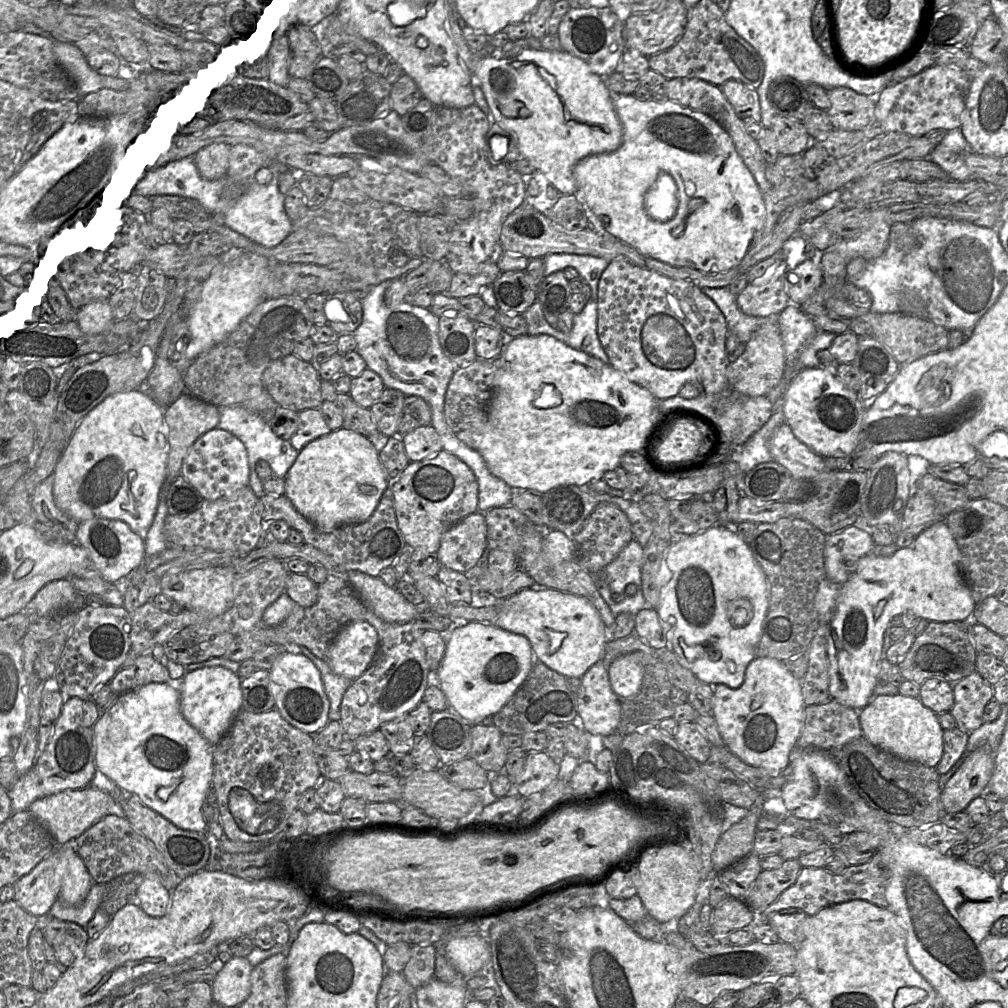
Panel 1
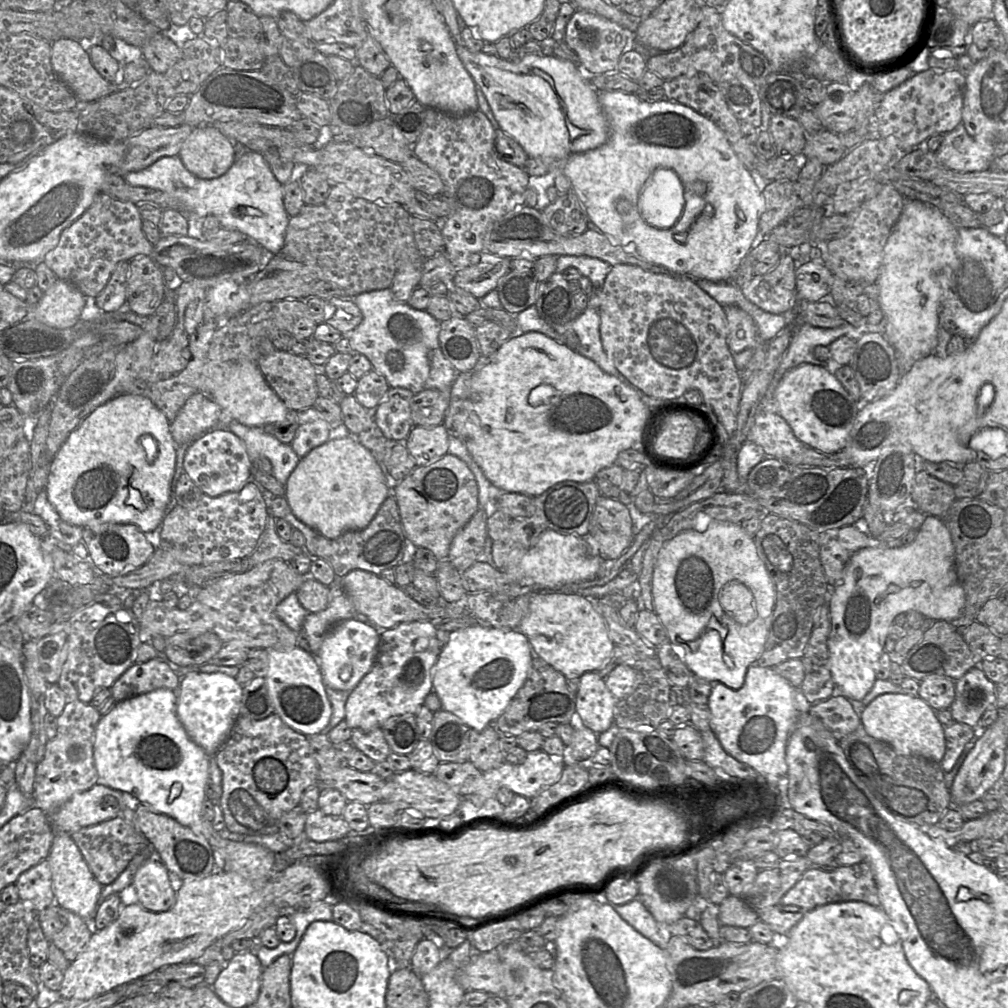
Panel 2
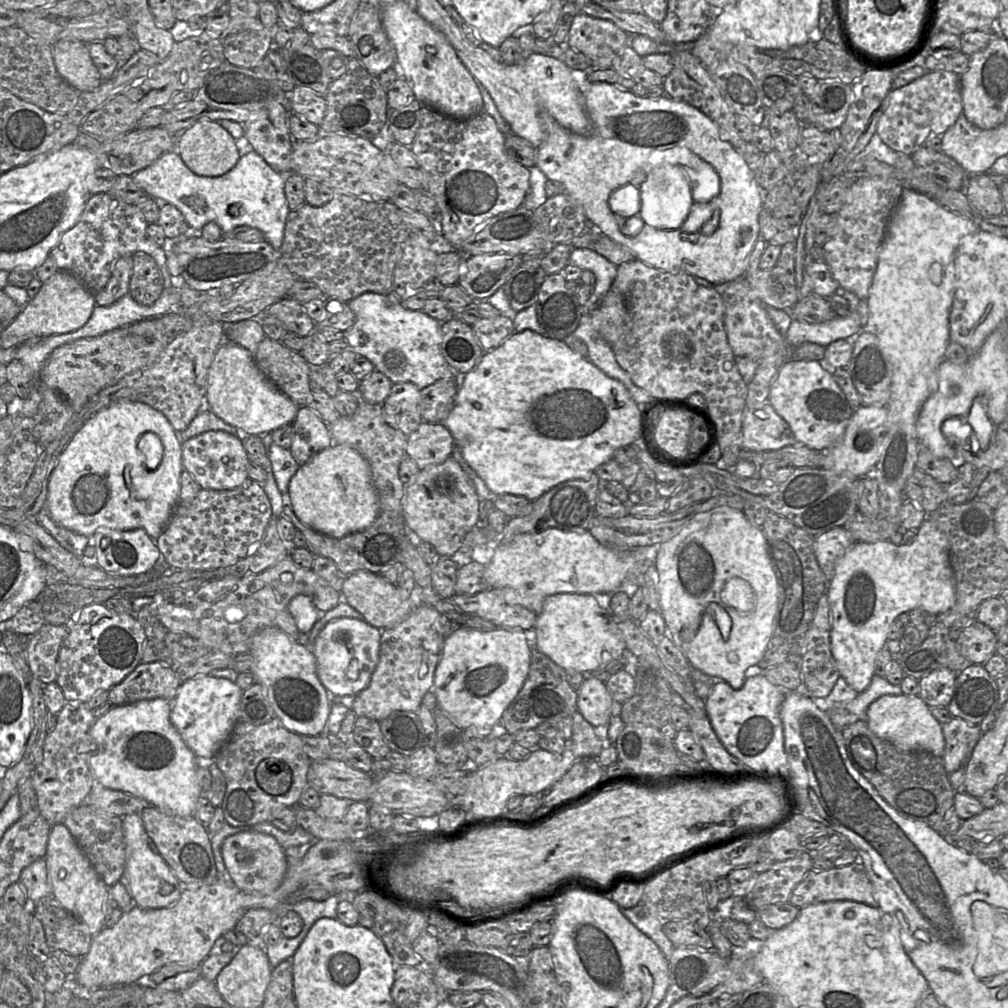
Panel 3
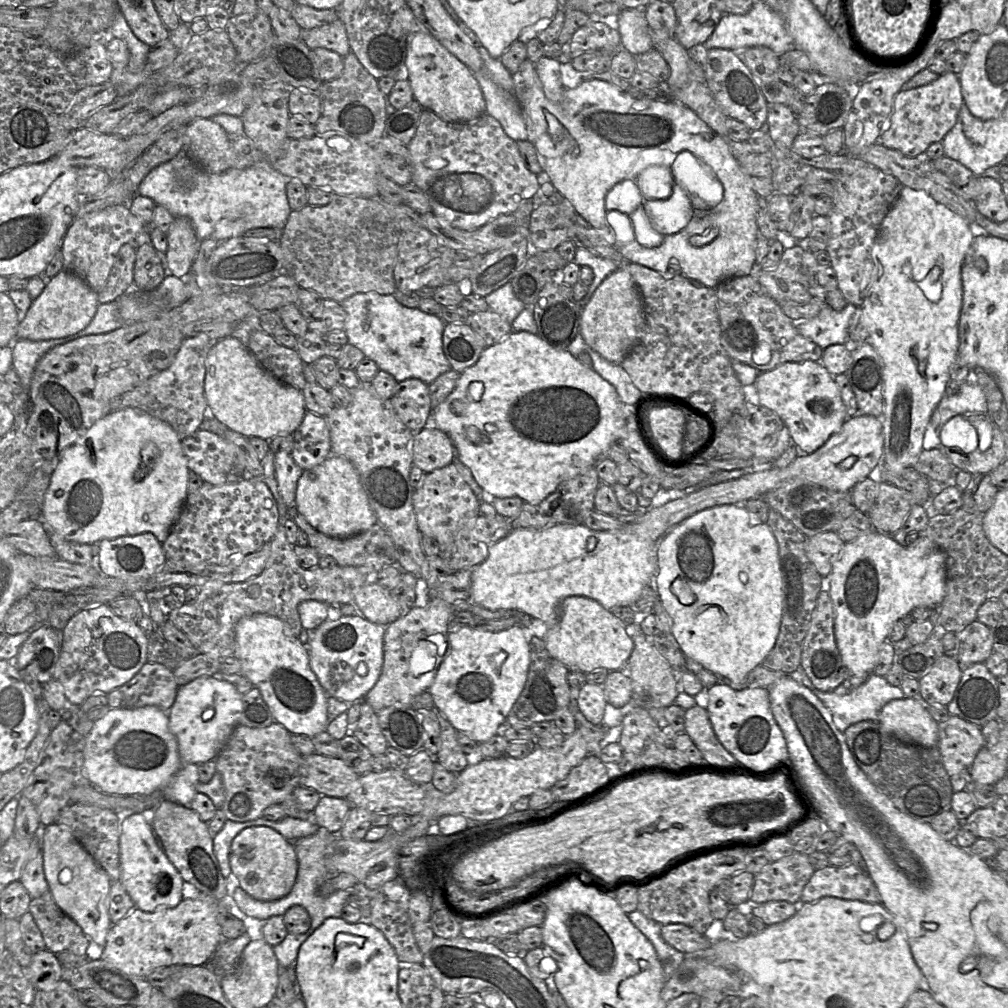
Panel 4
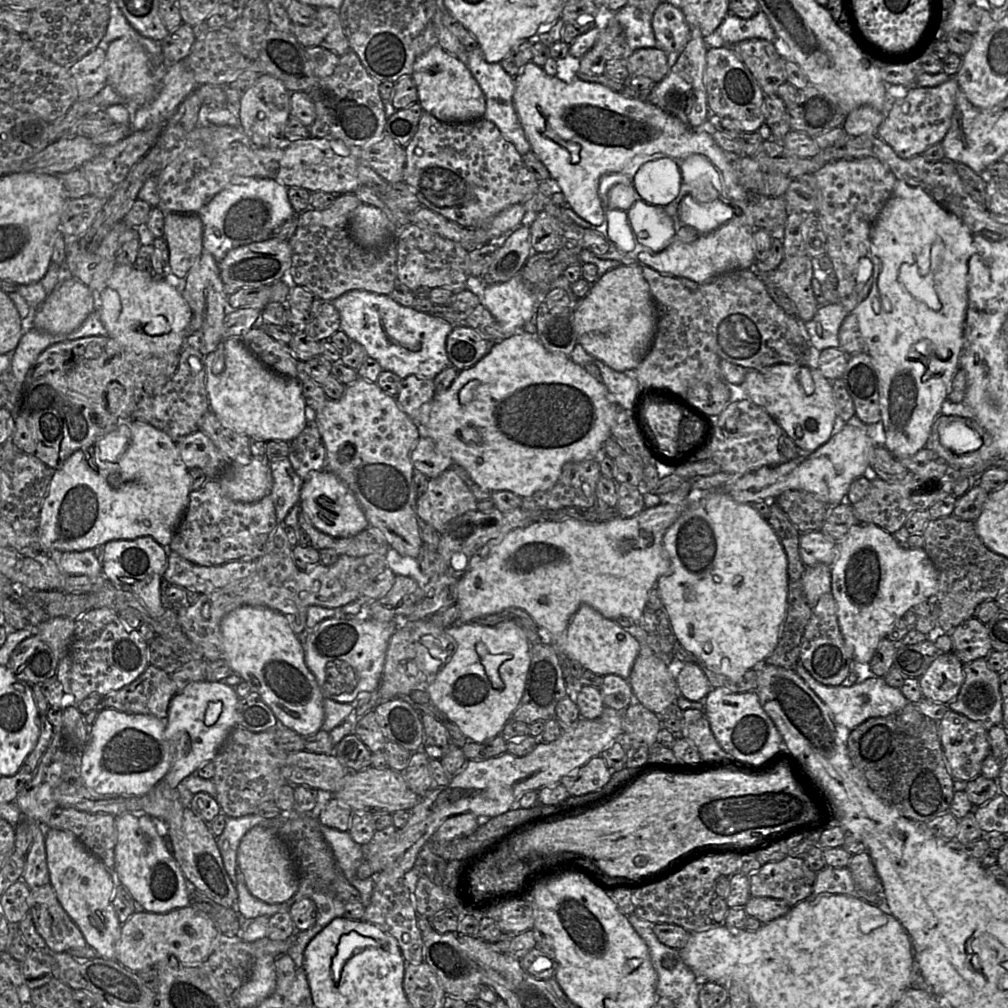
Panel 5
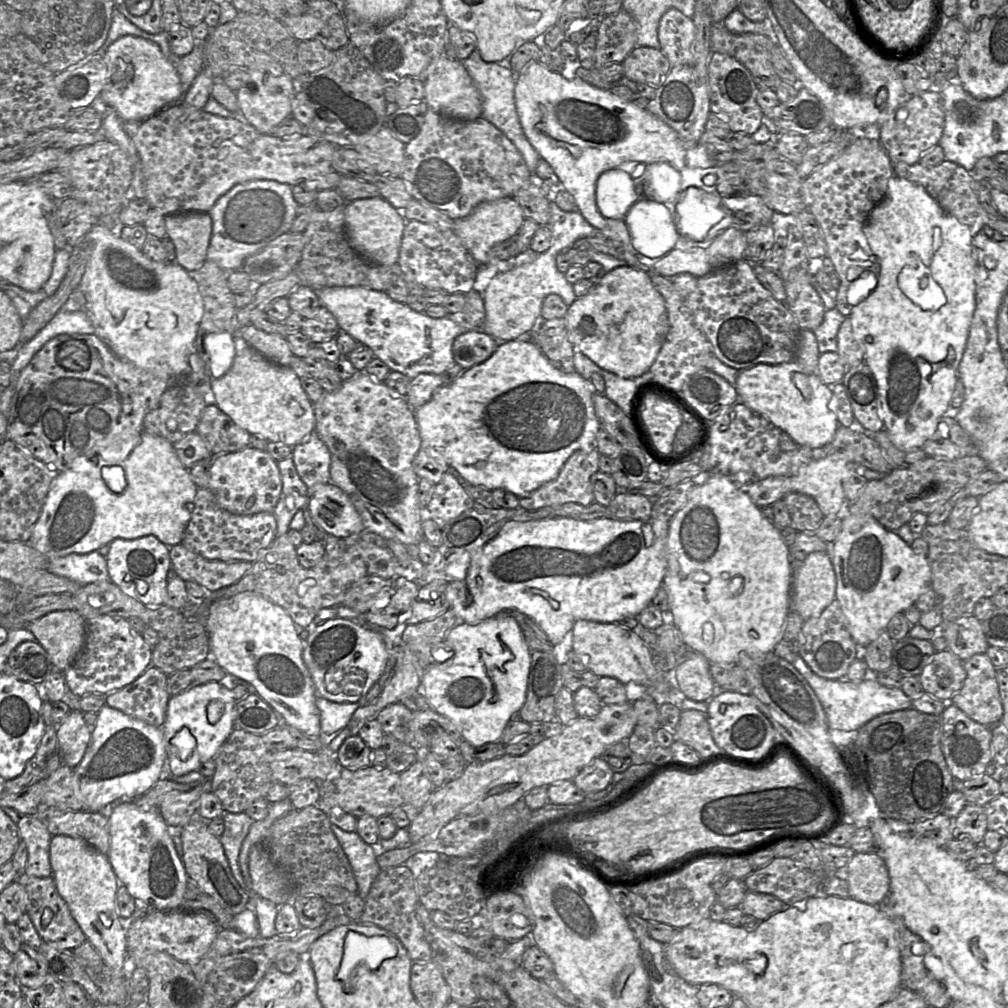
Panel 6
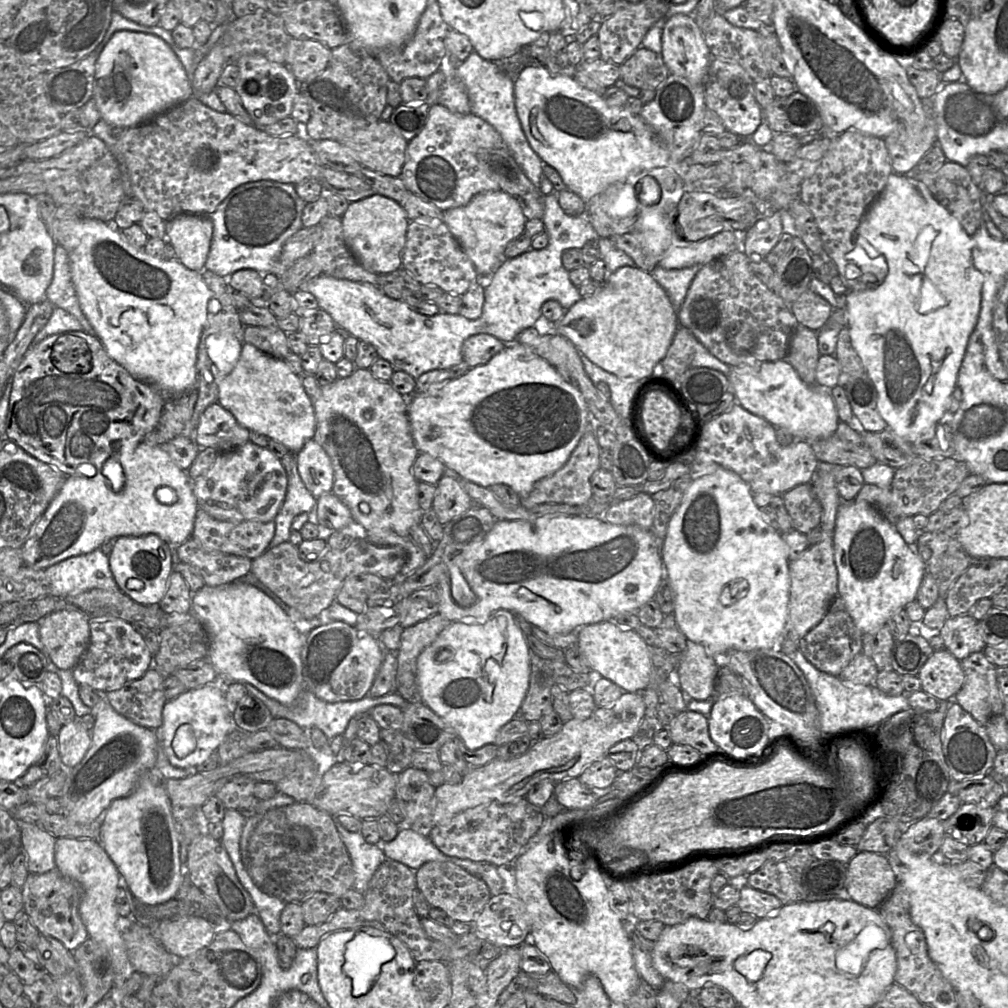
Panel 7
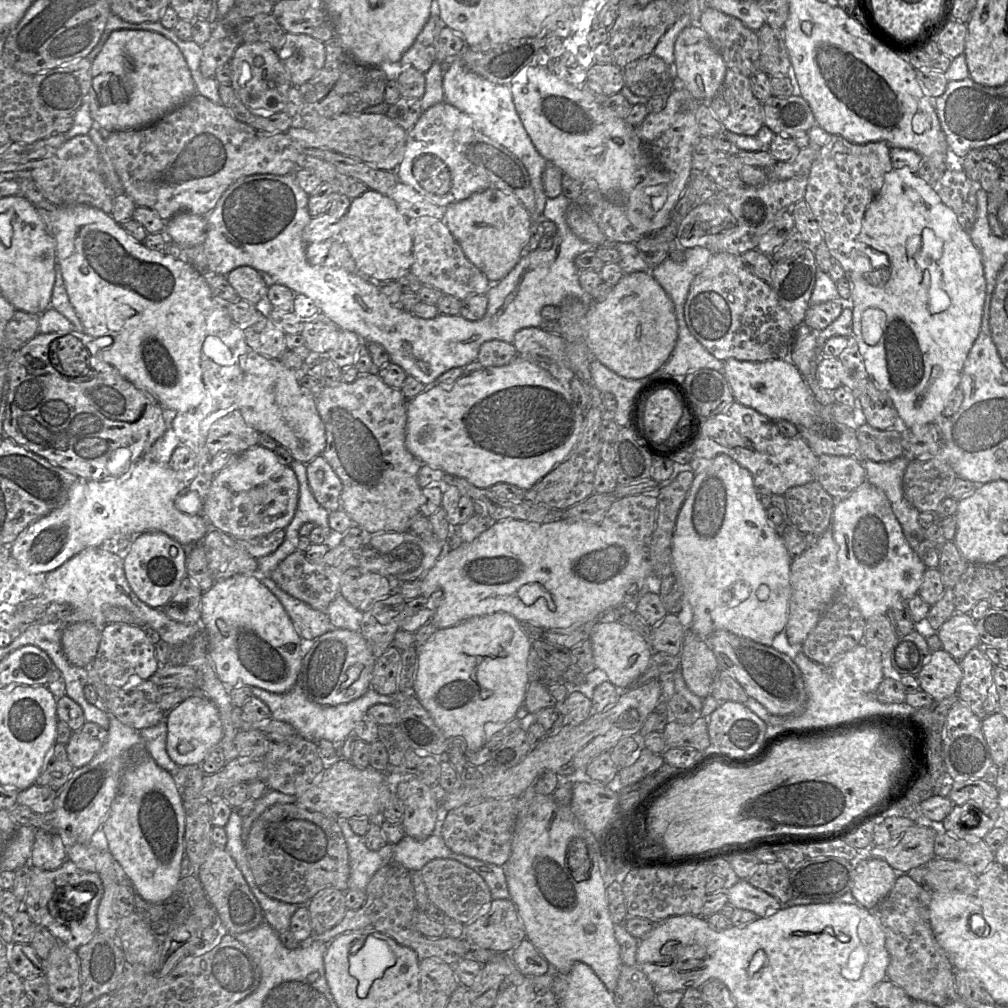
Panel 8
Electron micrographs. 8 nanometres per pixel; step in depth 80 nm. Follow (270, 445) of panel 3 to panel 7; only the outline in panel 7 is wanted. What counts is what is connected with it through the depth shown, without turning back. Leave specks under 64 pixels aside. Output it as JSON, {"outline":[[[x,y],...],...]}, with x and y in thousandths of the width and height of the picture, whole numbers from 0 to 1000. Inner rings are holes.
{"outline":[[[286,448],[279,459],[284,466],[286,481],[283,495],[275,509],[273,517],[273,531],[267,544],[287,537],[289,521],[294,512],[299,509],[306,509],[311,512],[314,494],[304,484],[295,464],[294,449]]]}

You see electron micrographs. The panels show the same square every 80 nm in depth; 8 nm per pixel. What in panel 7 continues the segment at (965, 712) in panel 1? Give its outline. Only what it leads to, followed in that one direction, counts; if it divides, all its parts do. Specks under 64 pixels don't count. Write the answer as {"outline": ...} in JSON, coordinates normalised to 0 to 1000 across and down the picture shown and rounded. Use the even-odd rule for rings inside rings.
{"outline":[[[968,647],[953,656],[957,668],[957,677],[945,695],[950,697],[971,718],[978,720],[981,714],[995,709],[996,700],[988,672],[988,661],[977,651],[976,647]]]}

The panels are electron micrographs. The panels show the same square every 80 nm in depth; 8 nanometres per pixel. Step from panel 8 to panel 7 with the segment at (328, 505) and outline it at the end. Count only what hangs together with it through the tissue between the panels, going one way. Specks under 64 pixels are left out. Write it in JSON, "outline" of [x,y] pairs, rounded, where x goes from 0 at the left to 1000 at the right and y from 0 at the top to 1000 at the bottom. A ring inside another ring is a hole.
{"outline":[[[312,435],[305,438],[293,452],[296,469],[313,494],[329,488],[331,468],[328,456]]]}

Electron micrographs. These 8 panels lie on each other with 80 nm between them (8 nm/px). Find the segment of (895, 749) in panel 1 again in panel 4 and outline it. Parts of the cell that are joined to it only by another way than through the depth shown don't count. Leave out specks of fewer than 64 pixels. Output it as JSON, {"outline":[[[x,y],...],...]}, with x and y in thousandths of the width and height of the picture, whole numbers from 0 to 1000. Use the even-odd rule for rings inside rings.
{"outline":[[[895,692],[881,696],[873,705],[871,716],[879,726],[892,734],[916,741],[929,741],[932,736],[930,717],[916,693]]]}

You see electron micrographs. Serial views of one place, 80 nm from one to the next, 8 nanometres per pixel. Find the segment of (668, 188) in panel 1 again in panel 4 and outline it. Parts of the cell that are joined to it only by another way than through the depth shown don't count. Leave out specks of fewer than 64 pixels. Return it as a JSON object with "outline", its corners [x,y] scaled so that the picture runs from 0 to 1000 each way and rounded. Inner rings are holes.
{"outline":[[[671,181],[664,196],[638,197],[637,204],[648,226],[659,234],[675,230],[688,214],[685,195]]]}

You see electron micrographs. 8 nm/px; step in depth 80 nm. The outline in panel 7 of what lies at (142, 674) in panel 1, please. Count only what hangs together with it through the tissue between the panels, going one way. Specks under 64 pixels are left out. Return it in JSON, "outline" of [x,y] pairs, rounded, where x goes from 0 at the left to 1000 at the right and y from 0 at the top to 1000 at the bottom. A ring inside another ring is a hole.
{"outline":[[[151,661],[140,673],[125,678],[117,685],[105,686],[105,692],[121,710],[159,727],[161,706],[166,696],[162,685],[163,674],[164,671]]]}

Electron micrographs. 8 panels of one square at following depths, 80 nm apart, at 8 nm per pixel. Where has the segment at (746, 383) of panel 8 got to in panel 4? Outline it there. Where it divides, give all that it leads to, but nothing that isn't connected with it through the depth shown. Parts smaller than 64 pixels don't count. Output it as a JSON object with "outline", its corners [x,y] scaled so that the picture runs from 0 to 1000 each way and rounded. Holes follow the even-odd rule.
{"outline":[[[813,358],[780,359],[766,367],[753,369],[745,392],[756,402],[768,408],[781,423],[786,439],[796,450],[805,450],[831,430],[841,415],[833,388],[825,373]]]}

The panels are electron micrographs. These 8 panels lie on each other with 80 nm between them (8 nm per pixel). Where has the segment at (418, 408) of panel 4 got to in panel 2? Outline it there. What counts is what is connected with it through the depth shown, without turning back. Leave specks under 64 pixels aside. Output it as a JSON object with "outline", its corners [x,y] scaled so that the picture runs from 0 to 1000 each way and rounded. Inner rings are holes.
{"outline":[[[387,384],[381,396],[370,407],[371,418],[381,433],[401,438],[411,424],[408,415],[408,396],[412,391],[398,384]]]}

